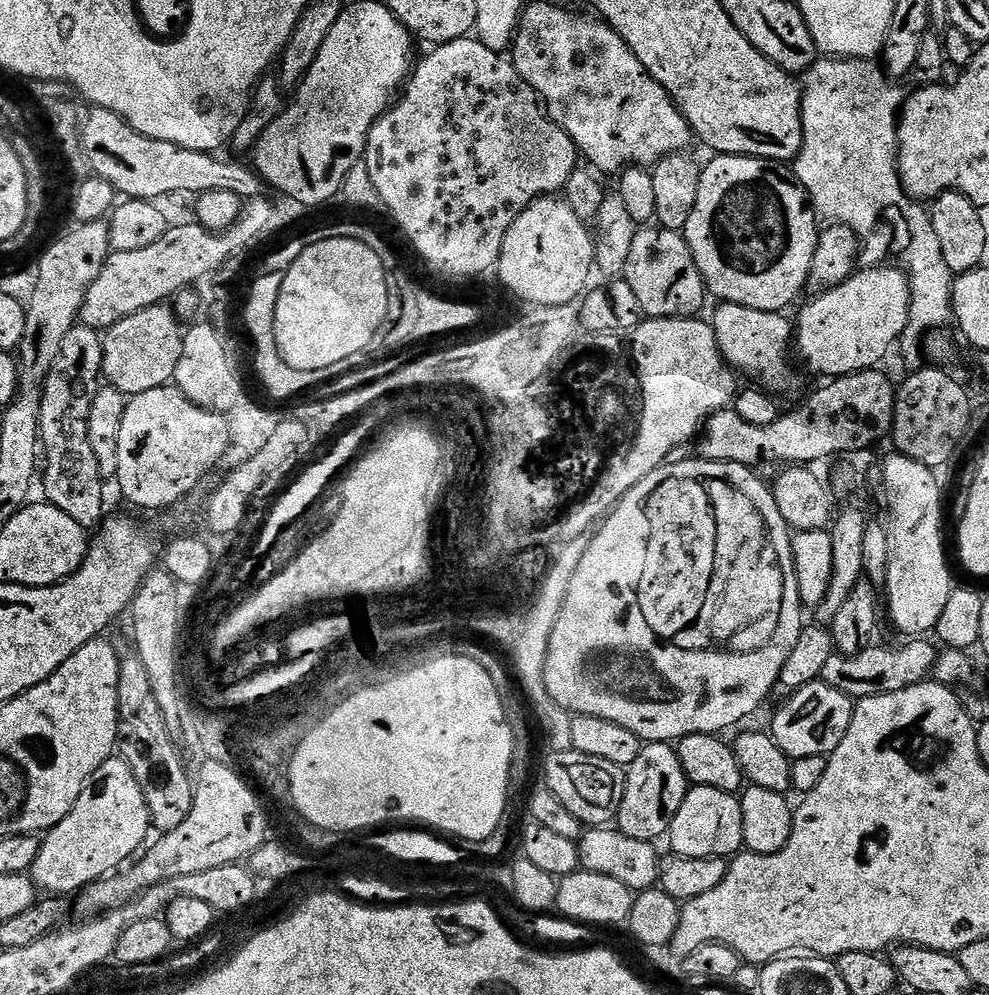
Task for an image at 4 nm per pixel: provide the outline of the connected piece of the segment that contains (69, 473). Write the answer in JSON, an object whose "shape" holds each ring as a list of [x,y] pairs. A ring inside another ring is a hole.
{"shape":[[[77,324],[62,342],[62,350],[56,359],[52,372],[47,376],[44,384],[43,398],[40,403],[40,441],[42,456],[46,462],[42,464],[40,483],[44,486],[45,501],[70,515],[74,522],[78,522],[85,531],[97,529],[106,516],[104,512],[104,483],[98,470],[97,458],[89,442],[90,407],[96,397],[102,378],[103,348],[101,333],[94,328]]]}

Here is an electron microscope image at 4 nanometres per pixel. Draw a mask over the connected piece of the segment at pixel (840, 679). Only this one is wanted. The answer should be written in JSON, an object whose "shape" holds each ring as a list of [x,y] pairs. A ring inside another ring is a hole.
{"shape":[[[912,638],[909,644],[900,644],[897,648],[877,648],[871,646],[856,656],[834,654],[822,666],[820,679],[834,690],[853,698],[877,696],[878,694],[894,694],[898,690],[906,690],[915,684],[923,684],[932,675],[938,648],[931,639]]]}

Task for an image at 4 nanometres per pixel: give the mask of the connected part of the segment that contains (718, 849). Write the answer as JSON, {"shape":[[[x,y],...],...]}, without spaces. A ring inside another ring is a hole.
{"shape":[[[689,787],[686,798],[672,820],[671,851],[686,858],[732,858],[744,848],[742,834],[742,806],[731,792],[713,788]]]}

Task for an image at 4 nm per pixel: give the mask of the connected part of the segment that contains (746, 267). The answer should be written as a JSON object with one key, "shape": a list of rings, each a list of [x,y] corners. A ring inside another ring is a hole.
{"shape":[[[716,154],[711,157],[713,160],[703,165],[700,181],[698,182],[697,205],[694,206],[690,220],[686,222],[682,231],[684,241],[690,246],[694,254],[694,262],[704,279],[705,289],[717,297],[717,301],[725,304],[737,304],[738,306],[750,306],[754,310],[766,310],[767,312],[784,312],[795,302],[808,286],[808,275],[810,266],[814,262],[814,250],[818,246],[818,238],[821,229],[816,228],[818,217],[812,208],[812,201],[808,199],[808,192],[796,179],[796,173],[787,163],[775,160],[760,160],[756,156],[725,156]]]}

